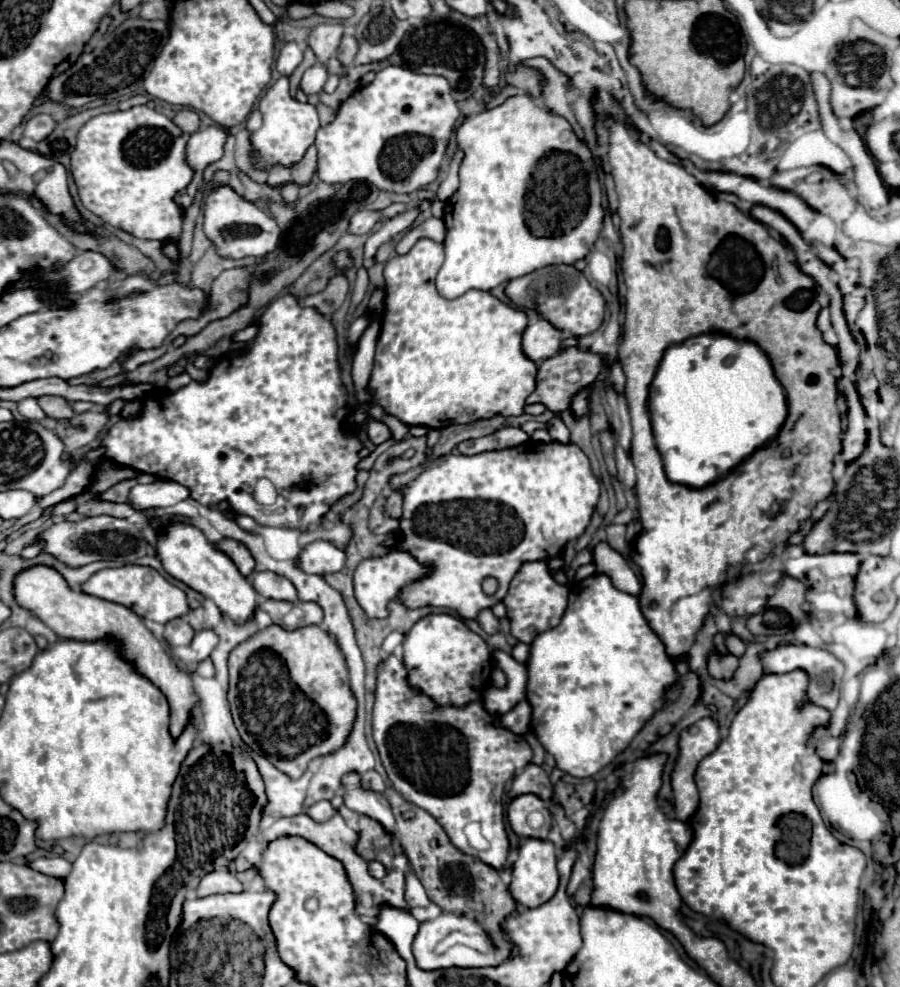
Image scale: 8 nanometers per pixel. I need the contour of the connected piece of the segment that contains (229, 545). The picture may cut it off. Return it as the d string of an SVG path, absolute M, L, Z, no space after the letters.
M225 538L225 540L221 540L217 546L235 562L235 566L239 568L239 572L241 572L243 576L249 576L249 574L253 572L255 560L253 560L251 552L249 552L241 542L231 540L231 538Z

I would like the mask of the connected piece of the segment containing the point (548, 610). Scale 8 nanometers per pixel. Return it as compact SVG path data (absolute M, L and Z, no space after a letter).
M545 560L525 562L515 574L515 578L511 580L509 592L503 598L503 604L507 606L507 618L511 620L511 634L519 642L531 644L537 634L557 626L567 606L567 594L569 594L569 588L553 580L551 570Z

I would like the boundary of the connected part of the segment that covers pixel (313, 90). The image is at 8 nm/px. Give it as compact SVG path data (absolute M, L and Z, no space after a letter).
M315 64L311 66L305 74L303 74L303 80L301 80L301 88L305 94L319 94L323 90L323 84L327 82L329 78L329 72L327 72L327 66L325 64Z

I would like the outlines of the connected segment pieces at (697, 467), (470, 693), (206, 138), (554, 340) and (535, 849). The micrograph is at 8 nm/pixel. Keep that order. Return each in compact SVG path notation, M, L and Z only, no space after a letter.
M701 334L665 350L649 386L651 424L665 474L687 488L705 488L719 482L759 448L773 442L787 418L787 400L769 356L755 342L739 342L725 334Z
M429 614L413 624L405 634L403 662L409 670L409 684L431 696L441 706L465 706L479 698L481 686L491 676L493 662L487 642L451 614Z
M219 126L199 128L197 132L191 134L187 156L189 156L189 164L193 164L195 176L193 176L189 188L177 192L177 204L179 206L189 204L185 200L195 200L195 194L203 182L203 170L223 156L223 146L225 146L227 136L229 136L229 130L219 128Z
M537 318L523 332L523 352L533 362L539 362L555 356L559 352L561 340L563 340L563 332L559 328L555 328L545 318Z
M527 838L513 864L513 882L509 886L513 898L527 908L537 908L549 900L559 884L555 862L553 842Z

